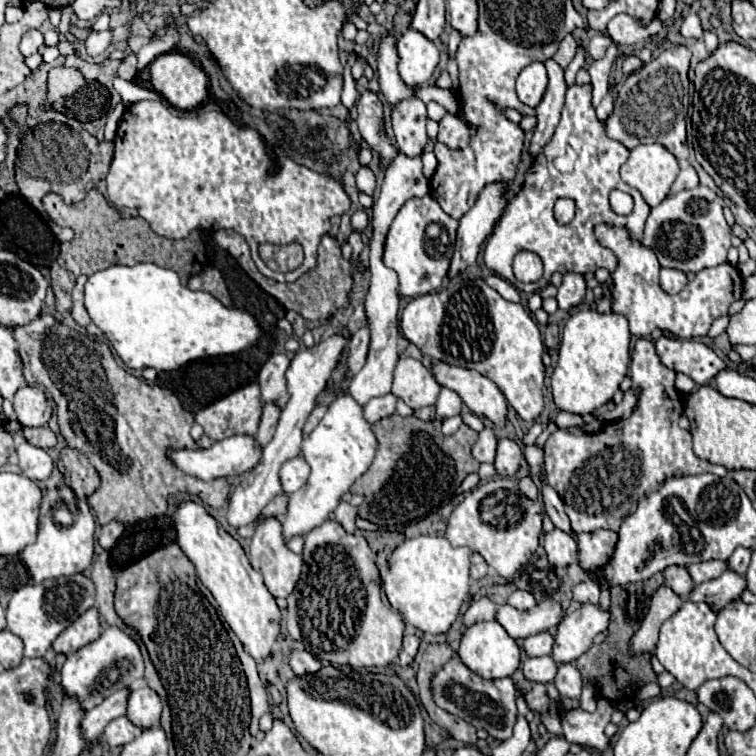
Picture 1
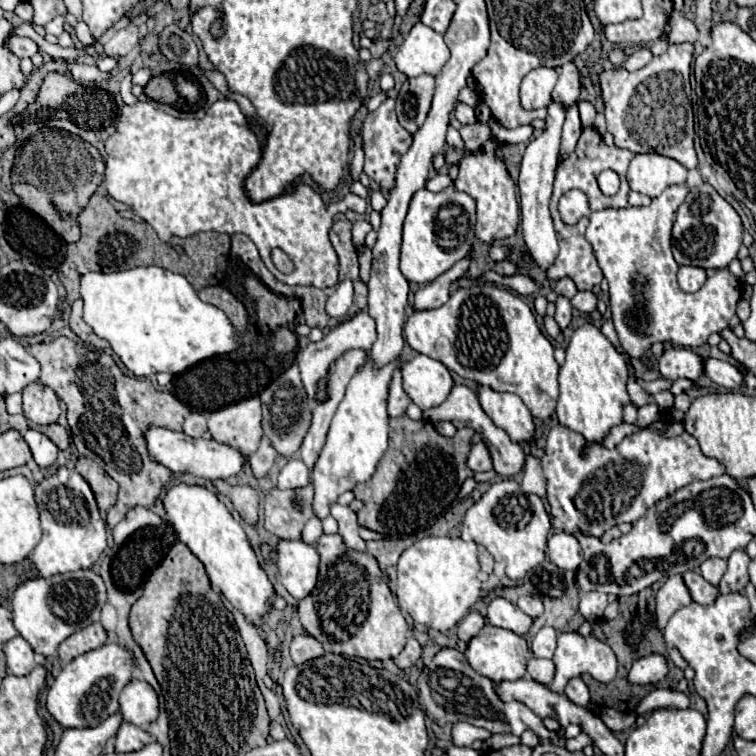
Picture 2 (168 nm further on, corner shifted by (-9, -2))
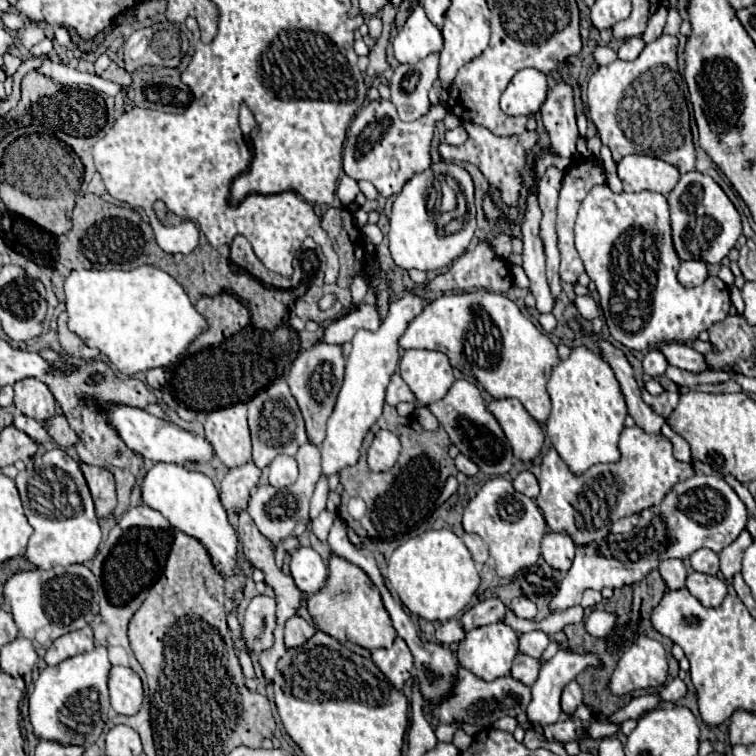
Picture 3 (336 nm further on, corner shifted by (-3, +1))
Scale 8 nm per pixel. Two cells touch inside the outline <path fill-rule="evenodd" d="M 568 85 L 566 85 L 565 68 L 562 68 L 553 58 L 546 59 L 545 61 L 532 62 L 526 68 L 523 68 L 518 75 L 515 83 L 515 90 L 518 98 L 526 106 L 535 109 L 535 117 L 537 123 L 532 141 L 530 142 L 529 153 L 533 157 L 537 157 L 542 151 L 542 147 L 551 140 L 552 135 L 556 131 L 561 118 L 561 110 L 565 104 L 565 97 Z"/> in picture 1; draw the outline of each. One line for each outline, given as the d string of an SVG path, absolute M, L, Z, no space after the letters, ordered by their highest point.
M553 58L543 61L548 75L548 86L542 101L535 108L537 123L532 141L530 142L529 153L537 157L542 147L551 140L561 118L561 110L565 104L565 97L568 85L566 85L565 68L562 68Z
M543 61L532 62L523 68L515 83L518 98L526 106L538 107L548 86L548 75Z

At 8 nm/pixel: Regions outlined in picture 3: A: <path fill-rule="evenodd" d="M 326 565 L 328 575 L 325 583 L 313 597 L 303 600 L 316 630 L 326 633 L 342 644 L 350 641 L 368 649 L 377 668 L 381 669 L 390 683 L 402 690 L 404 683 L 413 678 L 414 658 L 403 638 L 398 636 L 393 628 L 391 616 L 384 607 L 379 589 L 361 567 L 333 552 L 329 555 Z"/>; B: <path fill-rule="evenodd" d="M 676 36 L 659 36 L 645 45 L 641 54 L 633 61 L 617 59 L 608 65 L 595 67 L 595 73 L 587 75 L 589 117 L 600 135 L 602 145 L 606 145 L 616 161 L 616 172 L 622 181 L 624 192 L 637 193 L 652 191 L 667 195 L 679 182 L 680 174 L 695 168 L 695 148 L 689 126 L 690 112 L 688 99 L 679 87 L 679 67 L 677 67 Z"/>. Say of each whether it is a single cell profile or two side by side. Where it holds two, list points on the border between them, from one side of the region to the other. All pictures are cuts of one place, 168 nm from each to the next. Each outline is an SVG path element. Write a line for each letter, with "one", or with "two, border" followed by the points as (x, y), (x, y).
A: two, border (398, 636), (388, 647), (379, 647), (370, 651)
B: two, border (616, 162), (626, 154), (646, 154), (656, 156), (672, 164), (679, 174)

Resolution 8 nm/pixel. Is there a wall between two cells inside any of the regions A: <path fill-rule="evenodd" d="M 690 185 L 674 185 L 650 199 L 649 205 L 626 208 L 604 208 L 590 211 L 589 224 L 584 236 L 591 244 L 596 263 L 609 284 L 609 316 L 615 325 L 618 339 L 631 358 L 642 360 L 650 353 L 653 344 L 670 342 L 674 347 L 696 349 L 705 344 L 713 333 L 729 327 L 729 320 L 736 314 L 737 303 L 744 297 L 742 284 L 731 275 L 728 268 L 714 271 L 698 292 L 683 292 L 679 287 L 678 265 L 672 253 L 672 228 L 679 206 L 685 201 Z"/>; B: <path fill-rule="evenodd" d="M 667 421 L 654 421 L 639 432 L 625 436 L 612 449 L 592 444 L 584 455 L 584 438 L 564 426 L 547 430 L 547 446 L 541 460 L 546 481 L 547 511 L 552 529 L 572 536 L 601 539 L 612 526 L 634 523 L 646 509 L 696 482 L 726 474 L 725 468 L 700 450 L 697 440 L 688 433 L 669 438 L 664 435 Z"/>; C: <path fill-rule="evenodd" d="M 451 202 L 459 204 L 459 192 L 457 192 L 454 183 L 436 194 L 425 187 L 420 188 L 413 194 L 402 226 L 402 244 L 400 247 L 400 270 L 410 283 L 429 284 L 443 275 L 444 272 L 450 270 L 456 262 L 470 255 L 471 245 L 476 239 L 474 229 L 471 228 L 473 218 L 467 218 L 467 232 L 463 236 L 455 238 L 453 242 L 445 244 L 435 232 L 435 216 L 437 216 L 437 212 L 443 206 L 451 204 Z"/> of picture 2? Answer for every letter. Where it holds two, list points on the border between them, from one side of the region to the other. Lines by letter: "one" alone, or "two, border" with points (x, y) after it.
A: one
B: one
C: one

